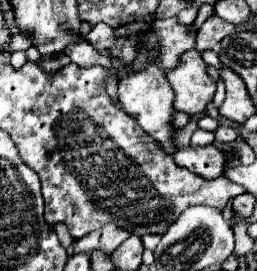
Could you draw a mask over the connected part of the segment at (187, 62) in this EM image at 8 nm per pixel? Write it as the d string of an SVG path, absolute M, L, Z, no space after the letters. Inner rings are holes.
M187 50L167 80L175 90L175 110L201 114L213 100L215 80L207 74L207 64L197 50Z

